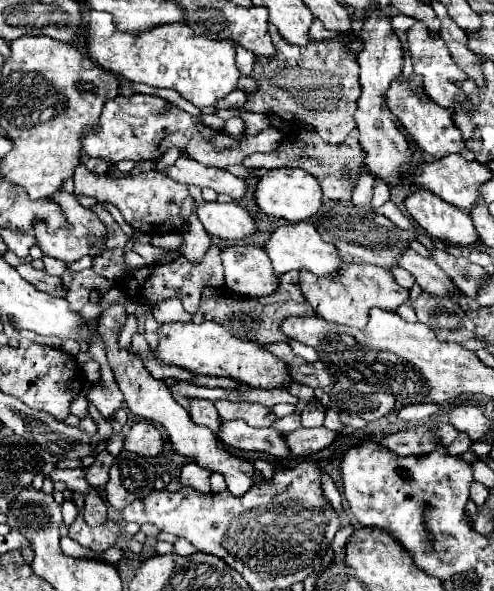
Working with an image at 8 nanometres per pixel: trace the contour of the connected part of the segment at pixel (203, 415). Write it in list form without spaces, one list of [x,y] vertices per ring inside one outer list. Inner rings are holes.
[[[191,398],[191,420],[195,424],[201,424],[201,426],[207,426],[209,430],[213,430],[213,434],[217,434],[217,430],[221,428],[221,416],[217,414],[213,402],[209,400],[201,400],[201,398]]]

